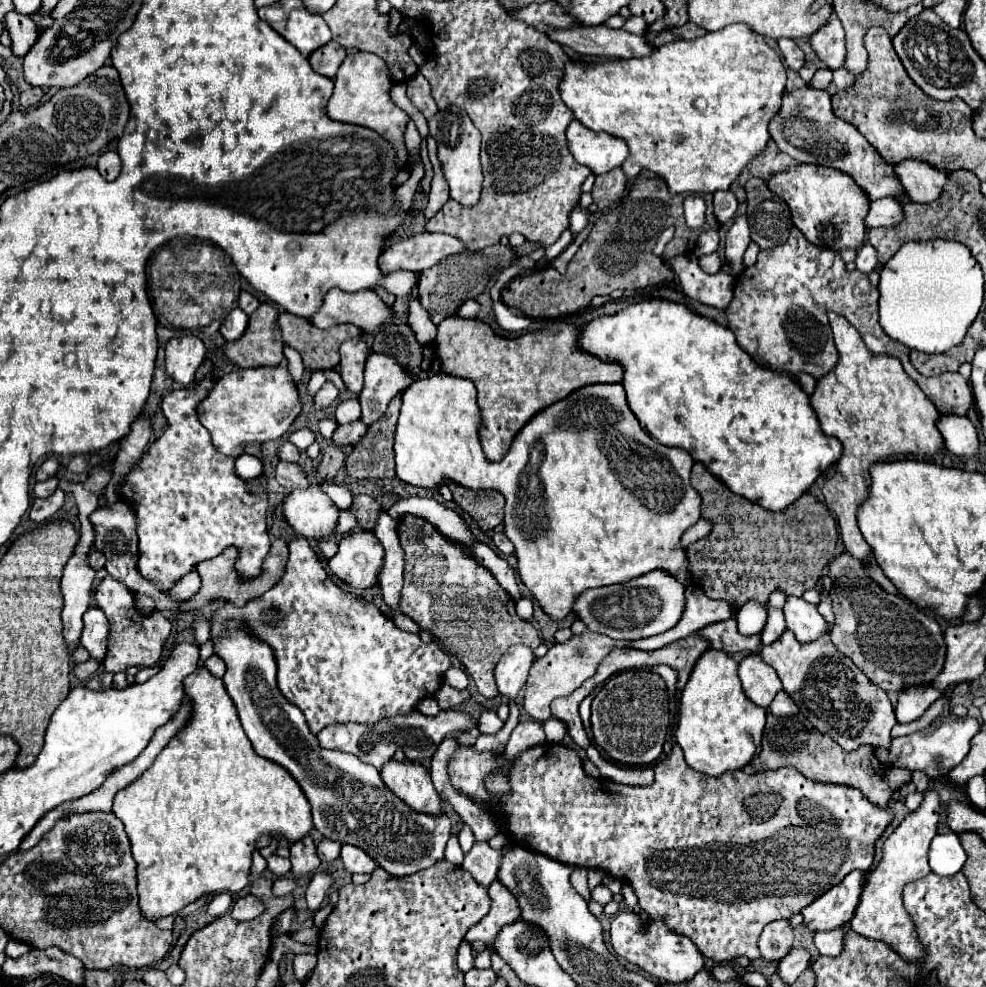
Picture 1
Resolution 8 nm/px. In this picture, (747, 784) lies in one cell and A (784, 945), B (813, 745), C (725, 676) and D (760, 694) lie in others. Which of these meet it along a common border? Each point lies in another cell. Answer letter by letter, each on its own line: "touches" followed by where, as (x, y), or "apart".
A: touches (761, 932)
B: touches (825, 783)
C: touches (700, 771)
D: apart

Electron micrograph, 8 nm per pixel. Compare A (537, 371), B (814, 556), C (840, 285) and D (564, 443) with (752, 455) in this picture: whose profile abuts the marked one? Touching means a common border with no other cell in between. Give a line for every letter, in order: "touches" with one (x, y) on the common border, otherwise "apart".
A: touches (600, 357)
B: touches (742, 495)
C: touches (753, 358)
D: touches (647, 432)

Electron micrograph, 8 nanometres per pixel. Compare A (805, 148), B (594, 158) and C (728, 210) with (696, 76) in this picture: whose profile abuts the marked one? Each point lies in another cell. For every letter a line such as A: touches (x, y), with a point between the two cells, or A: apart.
A: touches (775, 116)
B: touches (607, 133)
C: touches (721, 190)

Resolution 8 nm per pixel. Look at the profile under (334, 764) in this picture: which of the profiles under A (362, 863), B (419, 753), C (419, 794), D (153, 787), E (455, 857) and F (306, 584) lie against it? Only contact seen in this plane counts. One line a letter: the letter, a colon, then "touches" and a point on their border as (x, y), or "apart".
A: touches (363, 851)
B: touches (346, 752)
C: touches (404, 801)
D: touches (268, 757)
E: touches (445, 846)
F: touches (276, 677)

